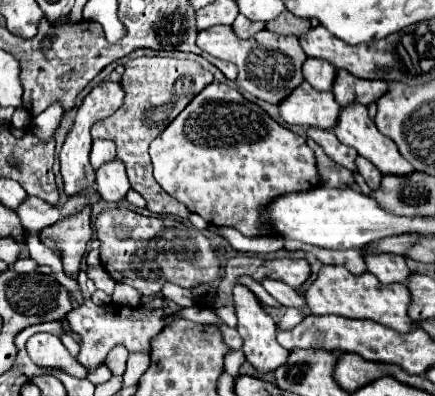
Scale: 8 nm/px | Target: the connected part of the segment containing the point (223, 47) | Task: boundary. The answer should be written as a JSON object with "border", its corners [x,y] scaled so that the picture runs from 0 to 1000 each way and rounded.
{"border":[[[503,61],[476,76],[462,76],[453,86],[453,116],[503,152],[536,157],[549,172],[549,192],[540,202],[545,217],[568,227],[595,253],[637,263],[646,258],[646,247],[655,247],[655,237],[664,237],[664,227],[674,227],[674,217],[697,207],[692,162],[701,157],[706,141],[687,116],[683,91],[641,91],[618,76],[600,76],[586,91],[554,101],[531,66]]]}

